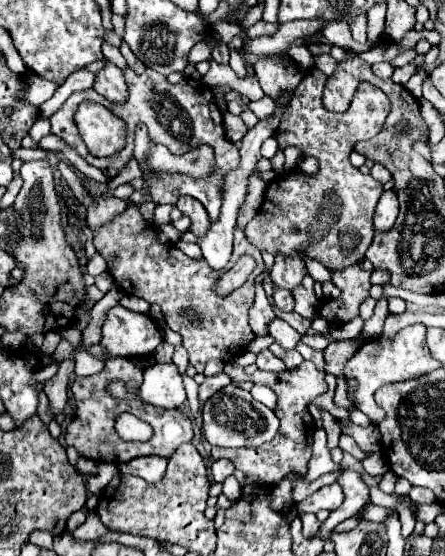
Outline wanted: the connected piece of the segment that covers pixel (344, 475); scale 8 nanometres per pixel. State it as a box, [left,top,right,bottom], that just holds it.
[321,470,369,534]

